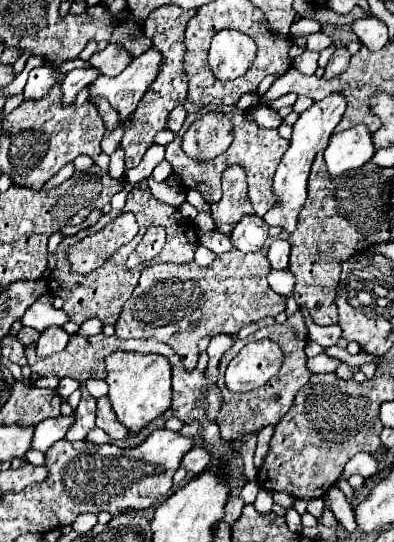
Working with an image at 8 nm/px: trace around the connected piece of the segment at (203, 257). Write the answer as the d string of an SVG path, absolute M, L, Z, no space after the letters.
M203 246L197 247L194 261L202 267L207 267L215 260L216 255Z

